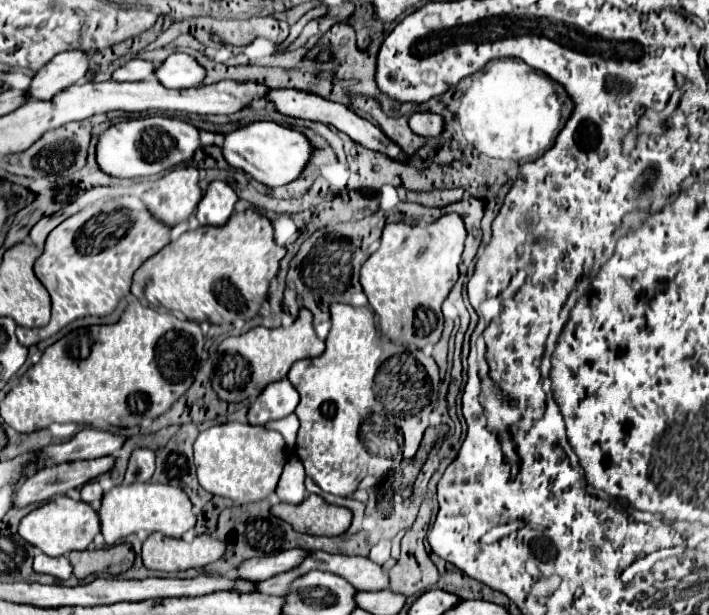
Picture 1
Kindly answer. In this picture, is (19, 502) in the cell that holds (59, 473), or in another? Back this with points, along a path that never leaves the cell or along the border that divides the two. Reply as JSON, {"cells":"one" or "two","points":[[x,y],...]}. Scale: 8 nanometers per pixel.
{"cells":"one","points":[[35,479]]}

